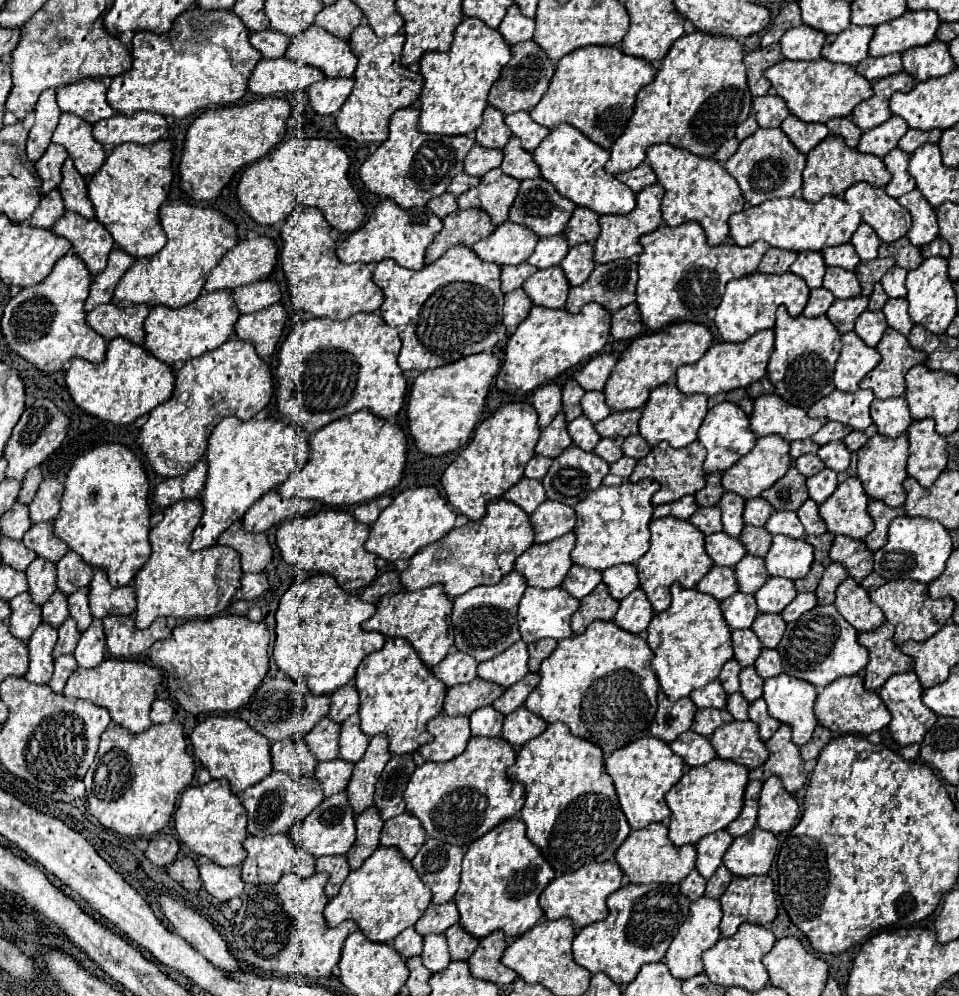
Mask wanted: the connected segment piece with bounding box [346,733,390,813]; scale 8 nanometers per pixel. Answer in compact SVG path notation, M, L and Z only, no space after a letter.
M384 733L374 735L364 757L354 765L352 779L348 783L348 799L356 813L362 813L374 803L374 785L390 759L388 737Z

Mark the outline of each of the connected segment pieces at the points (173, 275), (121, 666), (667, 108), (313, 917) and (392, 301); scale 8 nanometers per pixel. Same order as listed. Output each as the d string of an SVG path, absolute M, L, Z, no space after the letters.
M170 201L162 205L160 221L168 237L166 245L154 257L136 259L132 263L132 267L120 277L112 303L120 307L134 303L168 305L174 309L184 307L200 295L210 271L238 243L236 225L218 209L196 207L184 201Z
M108 657L98 667L76 669L70 675L70 679L64 687L64 693L70 697L88 699L100 707L106 707L110 711L112 721L116 721L118 725L126 727L132 733L140 733L152 725L148 715L152 709L152 701L156 697L156 687L160 683L162 683L162 673L158 667L152 667L142 661Z
M702 31L682 35L664 57L656 79L640 89L632 121L624 137L610 149L608 173L638 167L654 143L672 143L674 147L690 149L698 157L712 157L728 137L734 137L736 127L752 111L752 93L742 59L744 45L734 37Z
M284 873L276 885L250 887L234 919L234 939L244 961L278 975L328 977L340 961L344 939L356 929L356 923L348 919L338 927L326 925L326 881L328 873L314 873L308 879Z
M466 245L448 249L438 261L420 271L400 267L384 259L376 265L374 283L384 291L382 317L394 325L402 339L400 367L436 369L466 355L492 349L500 339L504 293L500 289L500 265L482 261Z

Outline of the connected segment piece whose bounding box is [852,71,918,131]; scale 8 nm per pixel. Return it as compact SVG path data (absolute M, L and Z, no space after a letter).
M900 71L892 77L884 77L874 83L874 95L870 99L864 99L860 105L852 111L852 121L860 125L862 131L868 131L872 127L878 127L880 123L888 121L892 117L890 111L890 97L894 91L912 91L918 81L912 79L906 71Z

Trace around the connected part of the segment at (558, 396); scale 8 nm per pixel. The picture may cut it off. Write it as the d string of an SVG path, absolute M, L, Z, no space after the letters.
M558 383L542 385L534 391L534 409L538 411L538 423L540 427L546 427L552 423L556 413L562 409L562 393Z

